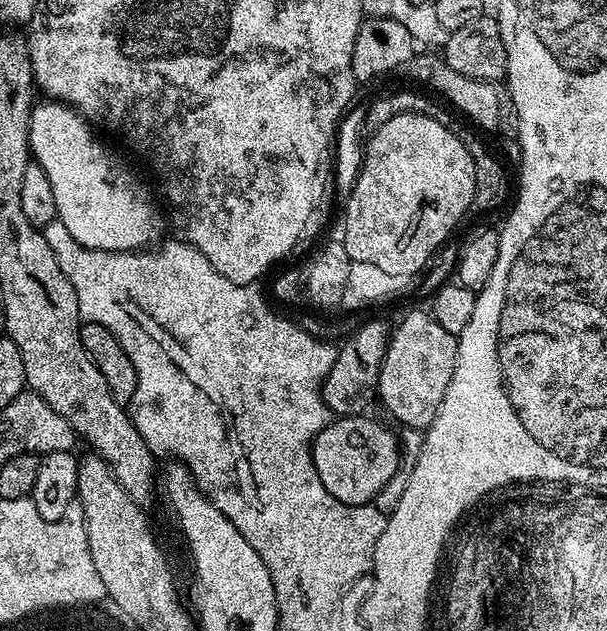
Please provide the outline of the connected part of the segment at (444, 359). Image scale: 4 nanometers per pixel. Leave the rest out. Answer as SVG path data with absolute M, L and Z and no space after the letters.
M427 311L406 313L400 325L391 329L380 367L378 400L398 423L404 424L400 426L424 430L434 422L454 374L456 341L457 337L442 330Z

